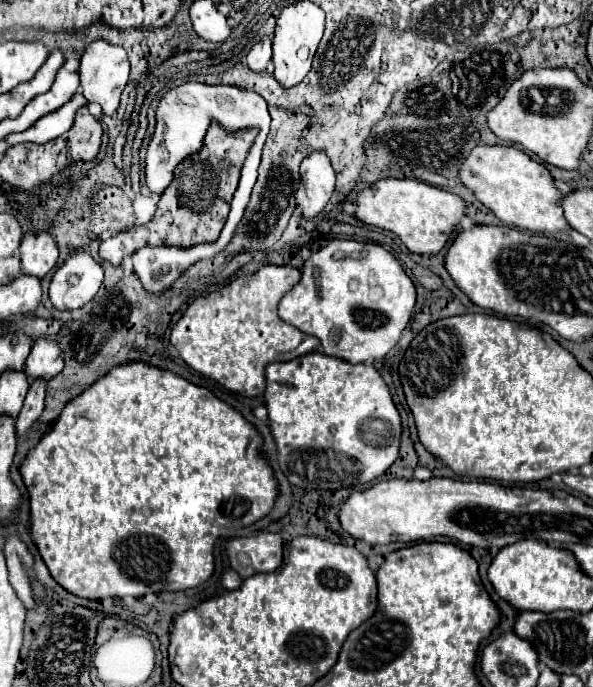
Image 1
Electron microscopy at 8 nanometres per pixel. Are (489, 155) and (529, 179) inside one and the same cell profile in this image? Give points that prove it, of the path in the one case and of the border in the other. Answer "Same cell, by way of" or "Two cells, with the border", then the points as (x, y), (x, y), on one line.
Same cell, by way of (502, 177)

